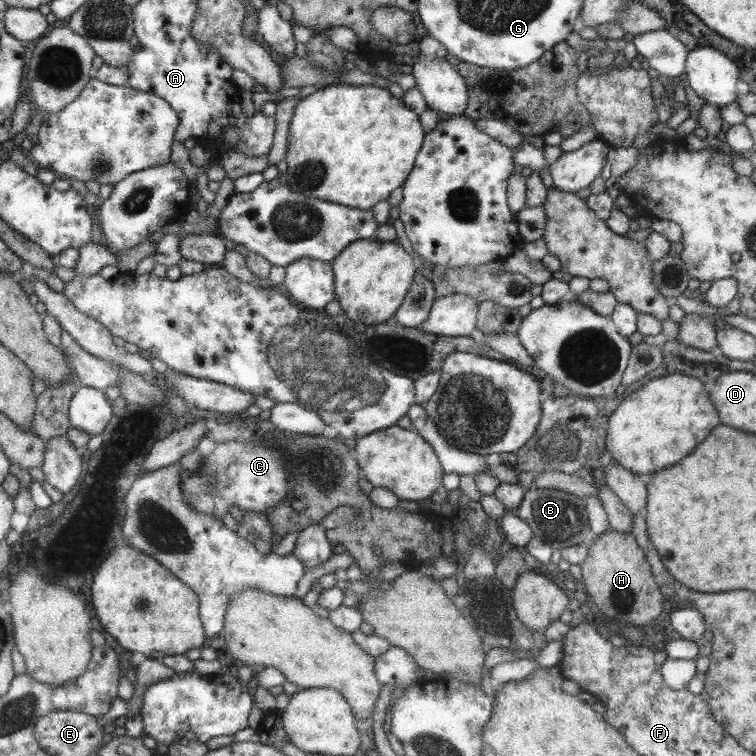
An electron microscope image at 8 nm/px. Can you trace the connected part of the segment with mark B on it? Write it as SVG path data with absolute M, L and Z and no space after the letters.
M529 488L524 491L520 505L514 511L531 529L532 536L548 544L553 550L585 543L589 545L593 536L589 530L585 501L575 494L555 489Z

